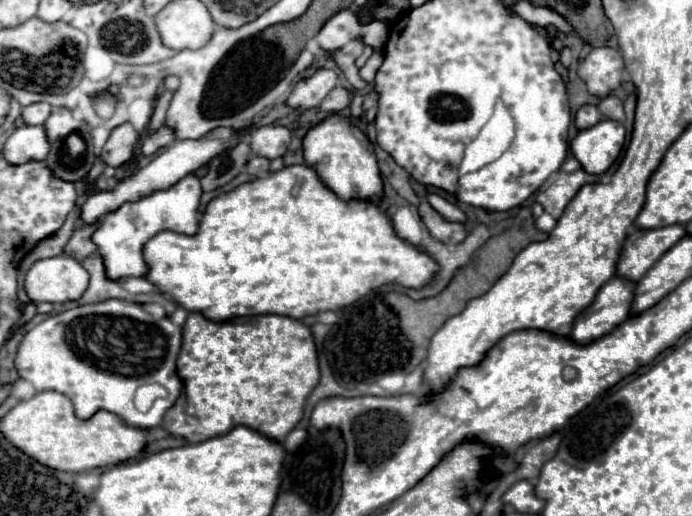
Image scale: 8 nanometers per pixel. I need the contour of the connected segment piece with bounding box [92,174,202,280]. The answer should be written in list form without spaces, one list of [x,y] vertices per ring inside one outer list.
[[[190,174],[168,190],[154,192],[152,196],[142,198],[138,202],[126,202],[116,212],[110,212],[92,236],[94,244],[98,246],[98,252],[102,254],[108,278],[120,280],[126,276],[146,276],[142,246],[154,234],[158,234],[162,230],[174,230],[174,232],[192,236],[198,230],[196,210],[200,204],[200,196],[202,196],[200,180],[194,174]]]

